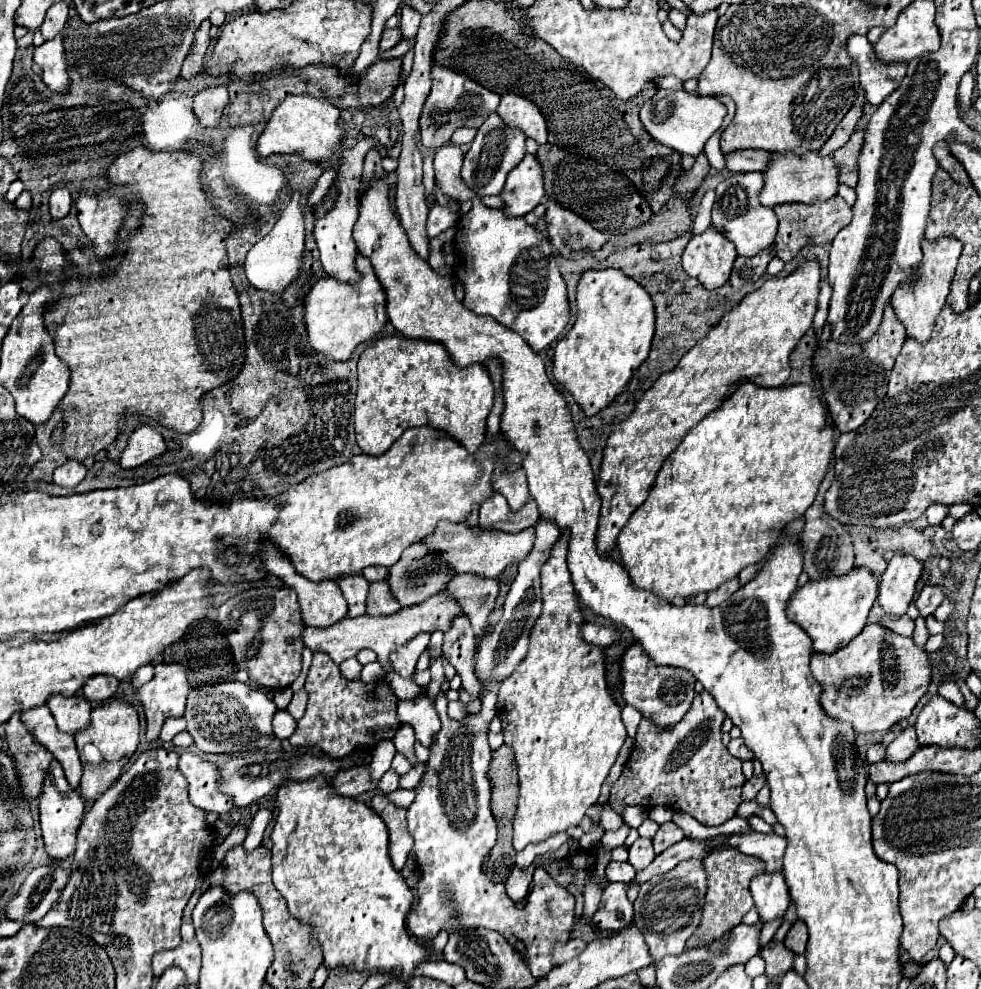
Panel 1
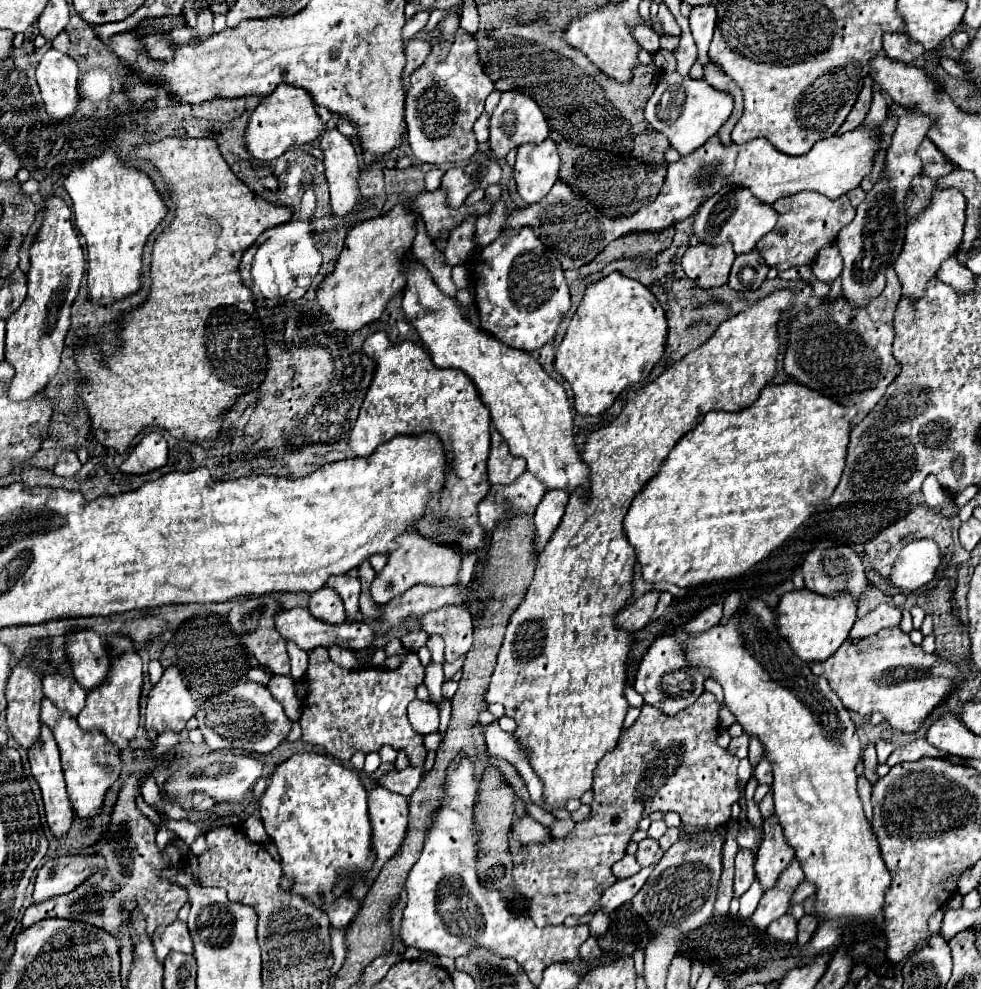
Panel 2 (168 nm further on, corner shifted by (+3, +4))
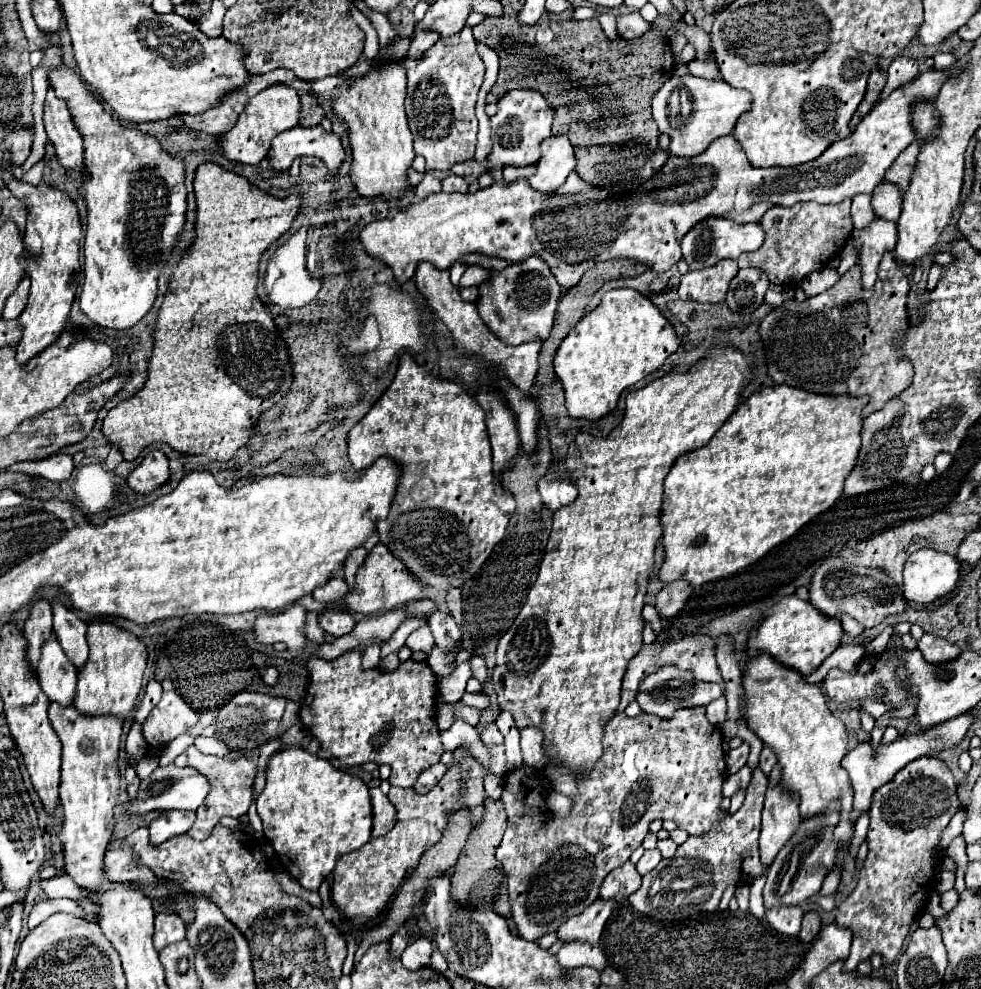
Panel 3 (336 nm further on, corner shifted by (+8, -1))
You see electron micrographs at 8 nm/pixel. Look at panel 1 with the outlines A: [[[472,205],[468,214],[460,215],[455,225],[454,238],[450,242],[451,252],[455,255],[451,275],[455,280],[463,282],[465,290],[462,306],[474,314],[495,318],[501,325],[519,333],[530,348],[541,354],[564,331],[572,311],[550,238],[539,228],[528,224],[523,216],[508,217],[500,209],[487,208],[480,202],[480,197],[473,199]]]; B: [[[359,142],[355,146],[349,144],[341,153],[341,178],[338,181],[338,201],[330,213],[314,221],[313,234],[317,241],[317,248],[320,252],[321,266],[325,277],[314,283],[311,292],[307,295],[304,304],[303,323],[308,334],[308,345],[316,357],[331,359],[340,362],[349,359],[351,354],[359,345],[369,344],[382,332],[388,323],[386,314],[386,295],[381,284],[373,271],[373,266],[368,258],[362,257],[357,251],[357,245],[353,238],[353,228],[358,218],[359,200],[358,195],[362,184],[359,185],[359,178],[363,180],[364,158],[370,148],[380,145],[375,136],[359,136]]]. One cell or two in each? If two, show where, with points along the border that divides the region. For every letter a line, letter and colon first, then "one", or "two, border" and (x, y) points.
A: one
B: two, border (358, 253), (355, 256), (355, 267), (360, 276), (355, 283), (325, 276)

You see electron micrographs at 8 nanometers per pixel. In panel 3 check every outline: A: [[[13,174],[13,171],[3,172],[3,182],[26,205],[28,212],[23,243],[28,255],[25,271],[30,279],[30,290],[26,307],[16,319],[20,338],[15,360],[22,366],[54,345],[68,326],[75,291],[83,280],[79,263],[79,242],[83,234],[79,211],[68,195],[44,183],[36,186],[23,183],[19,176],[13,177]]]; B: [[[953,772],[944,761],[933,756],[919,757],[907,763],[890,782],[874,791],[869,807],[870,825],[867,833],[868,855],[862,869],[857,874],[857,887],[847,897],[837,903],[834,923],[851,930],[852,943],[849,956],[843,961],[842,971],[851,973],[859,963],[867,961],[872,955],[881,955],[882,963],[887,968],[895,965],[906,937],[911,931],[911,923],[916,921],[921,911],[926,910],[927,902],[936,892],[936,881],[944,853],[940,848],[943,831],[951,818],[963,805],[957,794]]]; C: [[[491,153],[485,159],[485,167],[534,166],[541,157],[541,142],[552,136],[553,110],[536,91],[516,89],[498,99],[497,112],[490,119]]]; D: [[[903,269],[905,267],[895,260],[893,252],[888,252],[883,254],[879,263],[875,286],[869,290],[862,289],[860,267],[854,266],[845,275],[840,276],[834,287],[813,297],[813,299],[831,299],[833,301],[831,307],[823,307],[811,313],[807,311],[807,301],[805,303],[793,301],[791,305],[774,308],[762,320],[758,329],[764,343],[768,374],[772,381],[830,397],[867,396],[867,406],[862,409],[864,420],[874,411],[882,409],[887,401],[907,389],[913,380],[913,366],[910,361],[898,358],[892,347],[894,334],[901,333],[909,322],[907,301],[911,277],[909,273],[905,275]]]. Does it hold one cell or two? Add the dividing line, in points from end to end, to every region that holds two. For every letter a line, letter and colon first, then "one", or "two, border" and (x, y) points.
A: one
B: one
C: one
D: one

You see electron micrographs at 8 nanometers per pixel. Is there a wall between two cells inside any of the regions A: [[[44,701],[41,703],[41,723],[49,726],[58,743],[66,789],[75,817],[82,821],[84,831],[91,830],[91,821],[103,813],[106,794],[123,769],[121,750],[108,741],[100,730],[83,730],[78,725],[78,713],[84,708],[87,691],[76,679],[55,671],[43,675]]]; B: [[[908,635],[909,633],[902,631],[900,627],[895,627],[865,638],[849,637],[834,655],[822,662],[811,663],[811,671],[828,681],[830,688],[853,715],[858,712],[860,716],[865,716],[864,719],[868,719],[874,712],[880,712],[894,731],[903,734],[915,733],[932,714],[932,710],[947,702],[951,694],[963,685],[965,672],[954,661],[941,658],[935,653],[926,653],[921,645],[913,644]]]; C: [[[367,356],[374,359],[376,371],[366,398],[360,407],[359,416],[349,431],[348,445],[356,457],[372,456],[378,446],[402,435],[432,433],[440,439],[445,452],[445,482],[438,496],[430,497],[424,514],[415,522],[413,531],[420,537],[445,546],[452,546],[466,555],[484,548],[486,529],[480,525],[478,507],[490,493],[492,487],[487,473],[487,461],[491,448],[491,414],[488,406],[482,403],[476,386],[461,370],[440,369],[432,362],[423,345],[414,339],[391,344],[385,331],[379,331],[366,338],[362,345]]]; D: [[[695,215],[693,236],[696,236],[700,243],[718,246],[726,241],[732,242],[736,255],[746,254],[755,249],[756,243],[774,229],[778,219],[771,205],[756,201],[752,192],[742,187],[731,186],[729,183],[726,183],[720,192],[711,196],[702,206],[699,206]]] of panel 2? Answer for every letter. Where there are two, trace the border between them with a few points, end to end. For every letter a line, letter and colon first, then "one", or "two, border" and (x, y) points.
A: two, border (45, 697), (61, 708), (76, 717)
B: one
C: one
D: one

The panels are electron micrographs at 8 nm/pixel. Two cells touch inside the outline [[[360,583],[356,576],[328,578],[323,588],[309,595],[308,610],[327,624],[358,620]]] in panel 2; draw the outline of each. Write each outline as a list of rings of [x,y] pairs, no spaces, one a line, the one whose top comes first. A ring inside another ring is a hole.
[[[341,575],[339,577],[328,578],[326,587],[332,591],[336,591],[344,603],[347,614],[347,621],[358,620],[359,613],[359,595],[360,580],[356,576]]]
[[[324,585],[323,588],[309,596],[308,610],[318,620],[323,620],[327,624],[341,624],[341,622],[347,621],[344,603],[336,591],[332,591]]]

